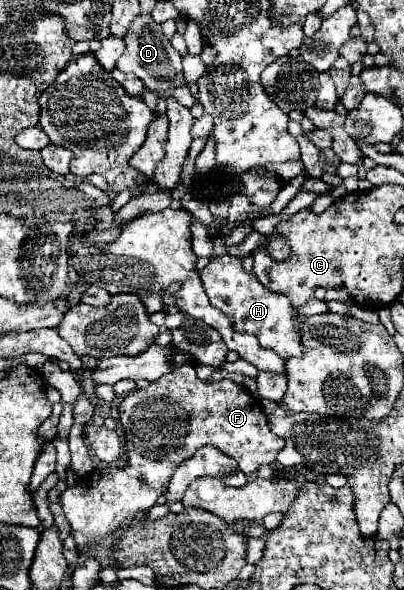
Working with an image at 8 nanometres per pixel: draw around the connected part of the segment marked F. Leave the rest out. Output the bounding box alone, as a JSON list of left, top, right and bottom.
[61,364,285,552]

